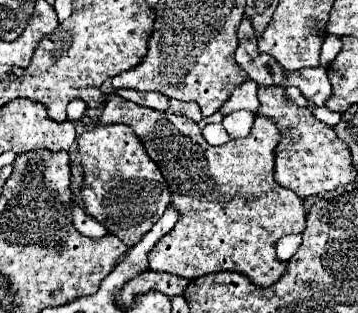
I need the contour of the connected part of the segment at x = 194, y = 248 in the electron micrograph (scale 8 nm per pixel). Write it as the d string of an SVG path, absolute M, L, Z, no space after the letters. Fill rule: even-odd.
M104 95L104 109L98 121L126 123L132 127L132 131L142 141L148 157L160 167L170 187L170 205L178 209L178 221L174 229L166 233L148 253L152 271L168 271L186 279L196 279L216 271L240 271L246 273L256 285L272 285L272 281L278 281L278 277L284 273L284 263L276 259L274 245L284 235L302 233L306 227L306 215L302 199L274 179L274 161L276 147L280 143L280 131L272 117L256 115L254 127L248 137L228 141L220 147L206 143L198 123L182 115L136 105L118 95Z

